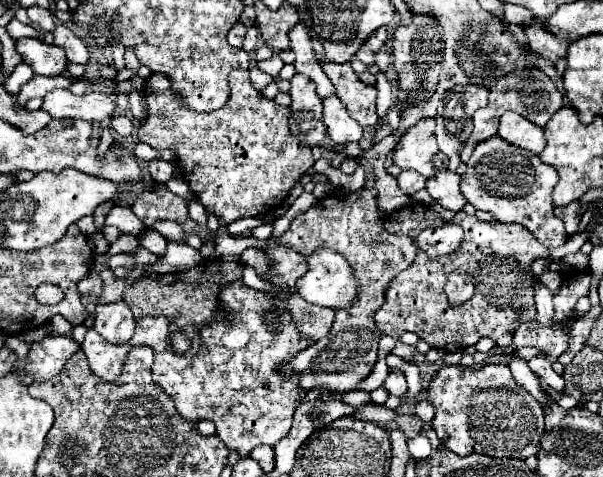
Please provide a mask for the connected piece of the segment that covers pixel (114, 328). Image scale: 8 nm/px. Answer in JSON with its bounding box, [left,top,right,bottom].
[93,301,135,345]

